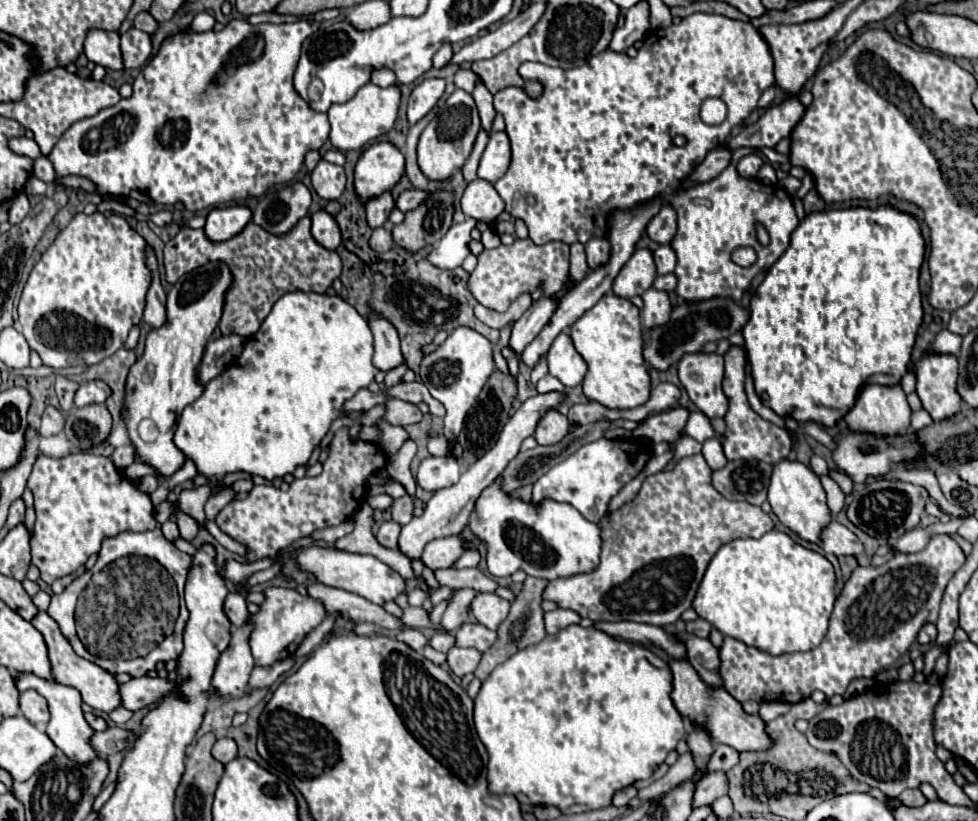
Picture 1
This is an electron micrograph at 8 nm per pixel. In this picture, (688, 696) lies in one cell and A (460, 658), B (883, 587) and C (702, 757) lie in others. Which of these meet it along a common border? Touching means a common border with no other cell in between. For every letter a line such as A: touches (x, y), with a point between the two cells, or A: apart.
A: apart
B: touches (731, 695)
C: touches (706, 731)

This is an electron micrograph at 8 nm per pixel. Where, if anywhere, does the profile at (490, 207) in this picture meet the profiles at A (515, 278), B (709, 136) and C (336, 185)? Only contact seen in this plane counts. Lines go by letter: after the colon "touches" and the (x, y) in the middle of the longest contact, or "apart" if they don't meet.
A: apart
B: touches (499, 196)
C: apart

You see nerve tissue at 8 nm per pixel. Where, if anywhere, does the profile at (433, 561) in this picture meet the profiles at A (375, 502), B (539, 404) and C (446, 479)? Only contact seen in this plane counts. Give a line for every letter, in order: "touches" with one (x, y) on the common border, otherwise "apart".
A: apart
B: touches (436, 539)
C: apart

